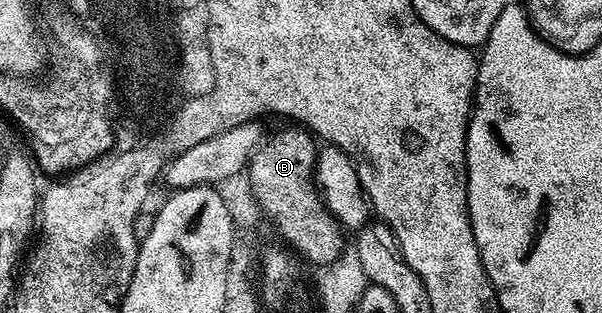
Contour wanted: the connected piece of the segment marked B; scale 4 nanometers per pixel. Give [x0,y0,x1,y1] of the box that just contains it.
[248,126,344,266]

